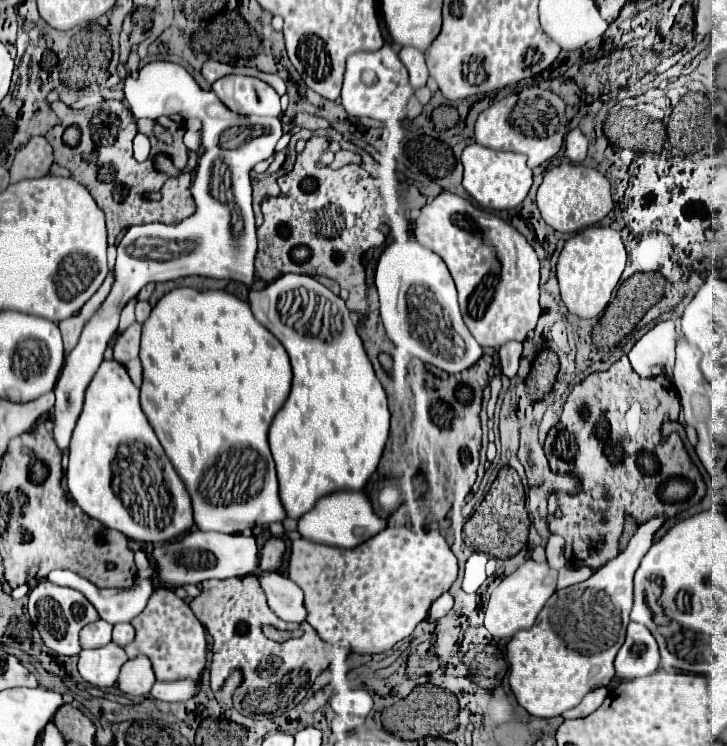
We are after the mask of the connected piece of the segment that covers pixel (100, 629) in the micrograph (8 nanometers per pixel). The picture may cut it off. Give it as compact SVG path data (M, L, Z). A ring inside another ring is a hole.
M97 620L81 630L81 646L83 648L101 648L111 642L111 624Z

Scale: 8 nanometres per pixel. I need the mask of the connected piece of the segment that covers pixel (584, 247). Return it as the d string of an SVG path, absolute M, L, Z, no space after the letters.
M591 226L571 236L565 242L559 262L557 262L557 280L561 288L561 300L565 302L567 310L571 314L577 314L579 318L601 316L613 296L615 286L621 280L625 260L627 260L625 246L617 230Z

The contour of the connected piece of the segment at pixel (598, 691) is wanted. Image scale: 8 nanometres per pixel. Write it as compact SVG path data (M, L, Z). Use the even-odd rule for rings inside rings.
M605 686L591 690L589 694L585 694L585 698L581 700L579 706L575 706L575 708L563 712L563 718L581 718L581 716L589 716L591 712L595 712L595 710L603 704L605 696L607 696L607 688L605 688Z

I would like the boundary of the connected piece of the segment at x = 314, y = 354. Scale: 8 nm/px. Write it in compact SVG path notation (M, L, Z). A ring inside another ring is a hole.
M279 278L277 282L269 284L263 290L251 290L249 304L253 316L283 344L293 366L293 388L285 406L273 418L273 424L269 428L269 446L273 460L277 464L279 494L285 512L289 518L299 520L303 514L313 510L319 498L329 496L333 492L361 490L367 484L367 480L377 470L389 434L389 408L385 390L373 372L373 366L363 350L355 324L345 316L343 330L339 332L339 338L335 338L335 342L319 342L319 338L303 338L301 334L295 334L295 330L279 322L279 312L275 310L275 302L287 290L293 290L287 284L287 278L285 284L283 278Z

